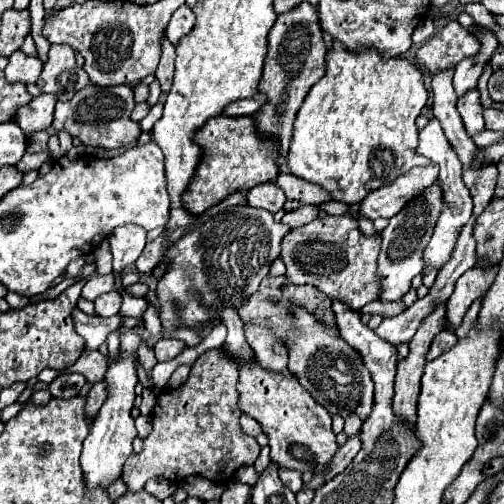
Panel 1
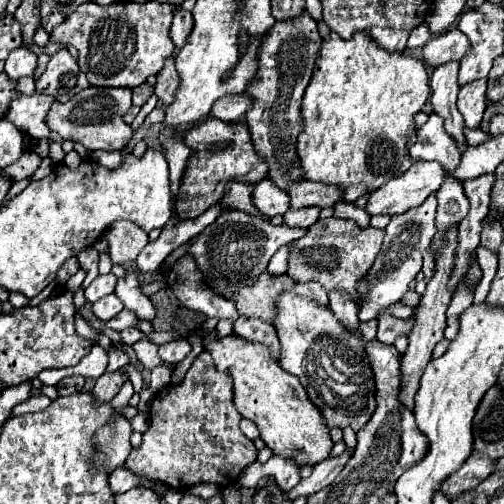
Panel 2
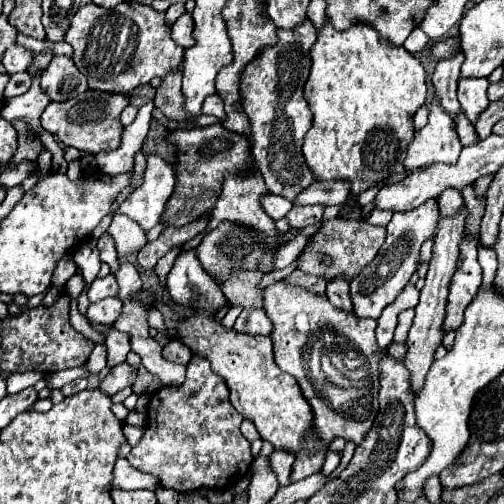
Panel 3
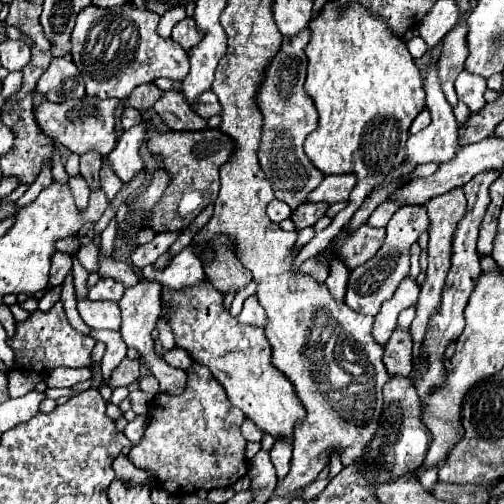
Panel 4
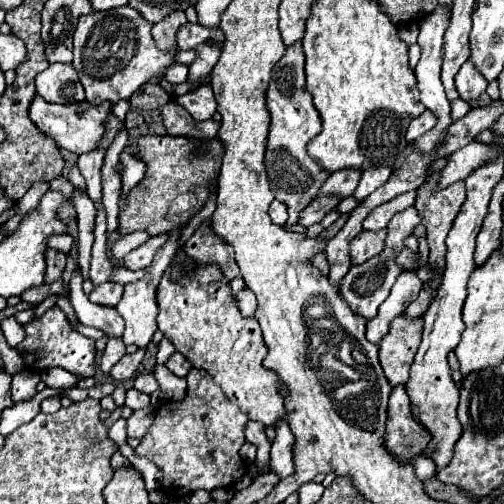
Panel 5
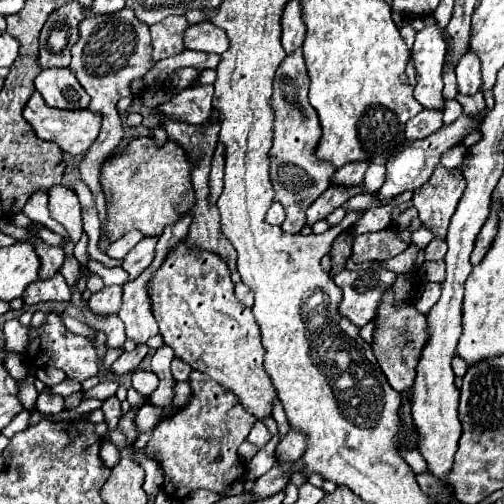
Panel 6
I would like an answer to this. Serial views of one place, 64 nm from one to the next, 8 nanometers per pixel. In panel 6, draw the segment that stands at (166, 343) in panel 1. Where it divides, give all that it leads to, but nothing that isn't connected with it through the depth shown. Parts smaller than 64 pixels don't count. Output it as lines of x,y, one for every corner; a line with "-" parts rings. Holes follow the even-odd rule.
174,358
174,360
172,360
170,370
172,370
172,376
174,376
176,380
188,380
188,376
190,376
190,372
192,372
192,368
190,368
188,364
184,364
180,358

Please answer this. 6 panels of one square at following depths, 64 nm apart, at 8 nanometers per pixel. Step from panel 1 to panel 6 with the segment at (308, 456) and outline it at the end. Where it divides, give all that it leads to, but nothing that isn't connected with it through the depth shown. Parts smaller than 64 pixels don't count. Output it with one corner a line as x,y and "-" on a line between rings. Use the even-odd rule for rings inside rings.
180,242
150,280
148,292
164,344
194,370
208,374
230,390
258,420
266,420
272,414
276,388
272,388
272,380
262,366
264,346
260,328
252,310
236,300
226,262
216,254
198,252

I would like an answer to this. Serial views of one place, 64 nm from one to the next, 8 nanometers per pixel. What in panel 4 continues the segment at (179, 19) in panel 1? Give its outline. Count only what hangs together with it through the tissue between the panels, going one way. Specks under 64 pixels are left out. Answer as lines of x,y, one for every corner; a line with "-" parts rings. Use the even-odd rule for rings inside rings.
186,16
180,24
176,24
176,28
172,30
172,38
174,42
178,42
184,50
190,50
192,46
196,46
202,38
202,34
196,30
196,24
190,16

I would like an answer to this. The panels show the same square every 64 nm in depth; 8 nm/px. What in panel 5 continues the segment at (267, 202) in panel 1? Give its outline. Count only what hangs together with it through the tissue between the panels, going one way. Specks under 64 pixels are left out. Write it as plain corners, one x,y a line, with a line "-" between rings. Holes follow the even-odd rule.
274,200
272,204
270,204
270,210
268,210
268,214
270,214
270,218
272,218
272,222
274,224
286,224
286,220
288,220
288,212
286,212
288,208
284,206
284,204
280,204
278,200

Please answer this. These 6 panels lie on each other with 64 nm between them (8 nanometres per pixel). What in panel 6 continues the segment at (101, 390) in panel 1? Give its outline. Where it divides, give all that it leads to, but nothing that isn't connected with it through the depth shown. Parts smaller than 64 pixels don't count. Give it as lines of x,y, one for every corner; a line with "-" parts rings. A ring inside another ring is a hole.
138,344
132,352
124,352
114,364
112,364
112,372
116,376
126,376
130,372
134,372
138,368
138,364
142,362
142,358
146,356
148,346
146,344

